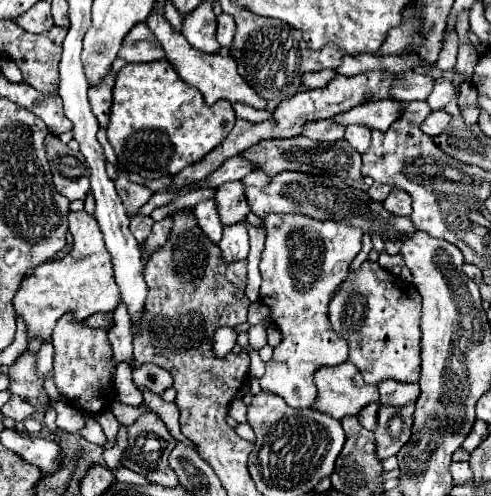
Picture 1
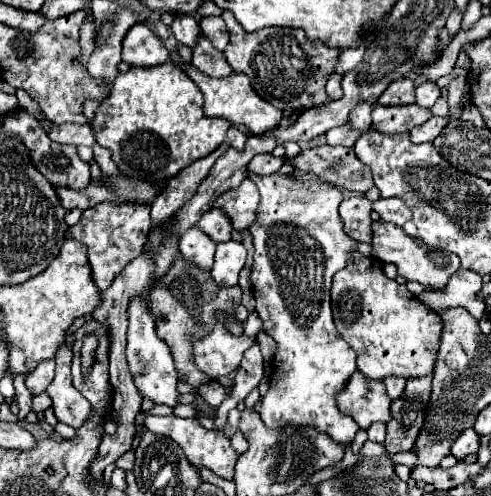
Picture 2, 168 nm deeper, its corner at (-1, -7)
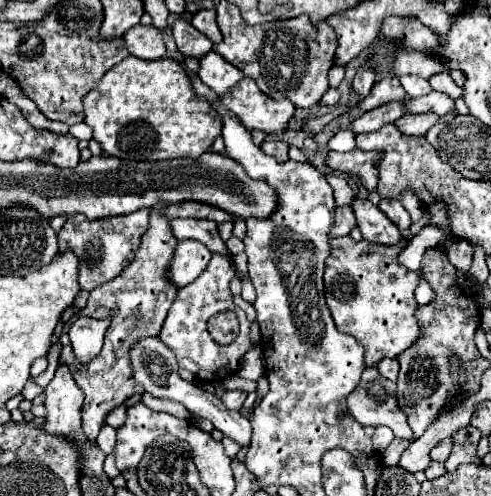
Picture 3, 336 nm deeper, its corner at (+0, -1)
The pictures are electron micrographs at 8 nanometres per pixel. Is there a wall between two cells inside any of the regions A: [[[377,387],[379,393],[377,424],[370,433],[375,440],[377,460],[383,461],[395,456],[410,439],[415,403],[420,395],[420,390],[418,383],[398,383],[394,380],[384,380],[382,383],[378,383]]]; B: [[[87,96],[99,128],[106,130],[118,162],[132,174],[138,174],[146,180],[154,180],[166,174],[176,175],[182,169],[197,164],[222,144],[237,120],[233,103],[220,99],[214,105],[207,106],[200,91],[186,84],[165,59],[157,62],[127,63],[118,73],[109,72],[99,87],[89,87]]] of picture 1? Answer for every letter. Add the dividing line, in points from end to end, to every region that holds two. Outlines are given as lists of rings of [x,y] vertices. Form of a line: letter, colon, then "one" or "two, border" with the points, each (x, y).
A: two, border (414, 404), (406, 406), (379, 405)
B: two, border (115, 74), (109, 120), (105, 128)

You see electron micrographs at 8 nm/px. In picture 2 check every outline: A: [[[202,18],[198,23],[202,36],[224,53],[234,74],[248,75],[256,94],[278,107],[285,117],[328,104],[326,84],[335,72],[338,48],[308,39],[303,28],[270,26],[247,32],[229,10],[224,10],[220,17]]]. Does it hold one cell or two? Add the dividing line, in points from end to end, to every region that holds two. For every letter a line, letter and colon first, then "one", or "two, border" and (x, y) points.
A: two, border (220, 15), (229, 36), (223, 51)

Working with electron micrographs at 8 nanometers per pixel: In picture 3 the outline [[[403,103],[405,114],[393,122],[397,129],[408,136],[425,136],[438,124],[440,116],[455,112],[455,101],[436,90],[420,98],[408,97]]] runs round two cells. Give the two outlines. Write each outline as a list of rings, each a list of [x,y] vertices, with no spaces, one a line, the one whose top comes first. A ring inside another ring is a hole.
[[[432,90],[424,97],[407,98],[405,104],[405,115],[421,115],[422,113],[434,113],[435,116],[444,116],[455,112],[455,101],[445,93]]]
[[[422,113],[421,115],[405,115],[393,121],[397,129],[408,136],[425,136],[426,132],[438,124],[440,116],[434,113]]]

